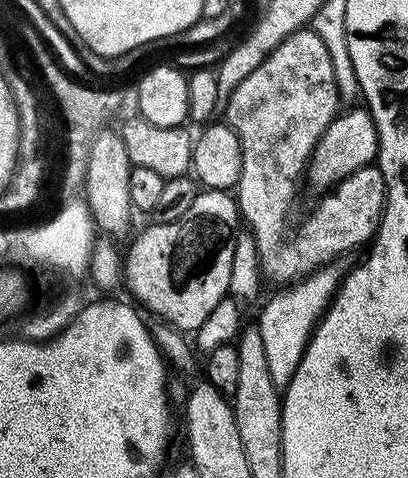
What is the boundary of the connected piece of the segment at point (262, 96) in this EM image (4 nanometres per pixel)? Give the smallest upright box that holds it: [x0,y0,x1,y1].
[223,29,387,285]

